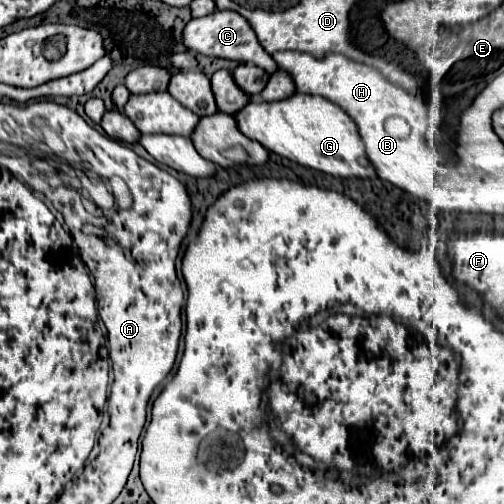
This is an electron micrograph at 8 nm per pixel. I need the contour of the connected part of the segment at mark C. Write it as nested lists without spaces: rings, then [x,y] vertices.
[[[215,10],[213,14],[209,14],[205,18],[191,20],[183,30],[183,42],[185,42],[185,48],[189,52],[225,58],[225,60],[235,60],[235,62],[245,62],[245,64],[255,64],[255,66],[267,70],[269,76],[277,72],[277,64],[257,42],[257,36],[253,34],[253,28],[249,26],[249,22],[243,16],[239,16],[237,12]]]

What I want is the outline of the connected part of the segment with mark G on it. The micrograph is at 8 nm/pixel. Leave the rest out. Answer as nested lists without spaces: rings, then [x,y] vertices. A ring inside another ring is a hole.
[[[293,94],[281,102],[263,102],[251,100],[249,106],[233,114],[237,128],[251,138],[263,144],[267,150],[285,156],[301,166],[333,174],[339,178],[373,178],[375,170],[365,158],[363,140],[357,134],[355,122],[333,102],[327,102],[319,96]]]

